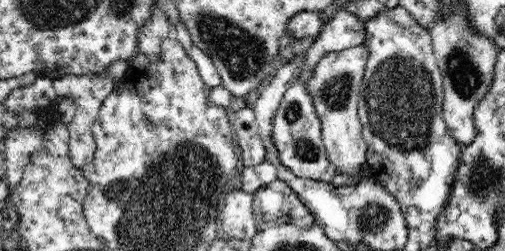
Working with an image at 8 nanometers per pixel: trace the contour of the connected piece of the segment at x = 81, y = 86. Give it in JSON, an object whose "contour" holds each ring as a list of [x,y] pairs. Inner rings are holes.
{"contour":[[[93,74],[85,76],[67,75],[53,81],[57,96],[70,96],[76,104],[75,116],[67,125],[70,132],[69,157],[73,165],[79,169],[94,160],[97,143],[95,143],[92,126],[99,114],[104,98],[107,98],[115,90],[117,82],[119,80],[111,79],[111,77],[95,77]]]}

